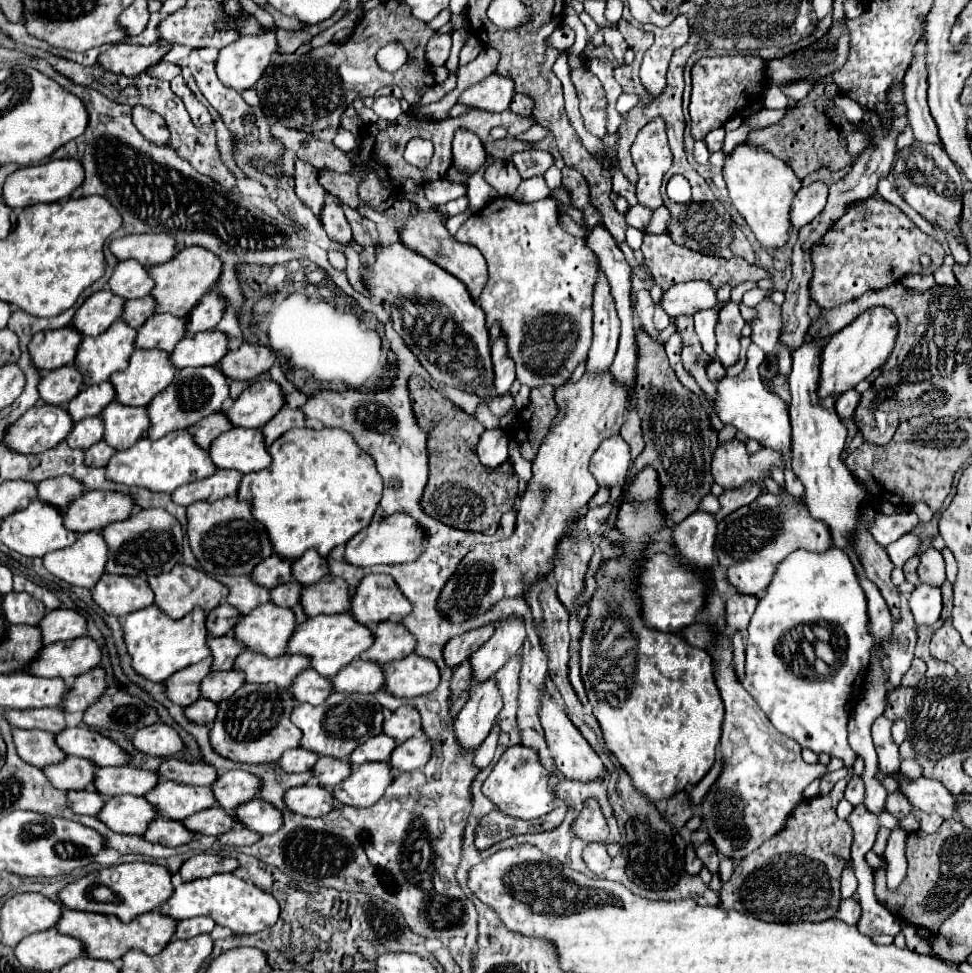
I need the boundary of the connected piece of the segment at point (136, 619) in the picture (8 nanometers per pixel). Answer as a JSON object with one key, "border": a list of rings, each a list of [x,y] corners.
{"border":[[[157,605],[129,613],[123,621],[123,631],[125,631],[127,651],[133,657],[133,669],[151,681],[165,681],[175,671],[185,669],[209,657],[211,651],[207,649],[205,621],[207,621],[205,609],[193,609],[187,617],[179,621],[165,617],[165,613]]]}

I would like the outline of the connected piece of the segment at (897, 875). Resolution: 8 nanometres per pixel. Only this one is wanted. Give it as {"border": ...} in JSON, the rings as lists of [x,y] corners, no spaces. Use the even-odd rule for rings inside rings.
{"border":[[[893,829],[889,835],[889,843],[885,849],[887,859],[887,887],[897,889],[907,871],[907,857],[905,857],[905,839],[907,833],[903,829]]]}

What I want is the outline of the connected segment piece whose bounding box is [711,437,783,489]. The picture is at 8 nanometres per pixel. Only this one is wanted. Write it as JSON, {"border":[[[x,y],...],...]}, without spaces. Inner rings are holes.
{"border":[[[731,439],[727,443],[719,443],[713,453],[711,473],[713,479],[727,487],[739,487],[747,481],[761,483],[761,477],[769,473],[769,467],[781,467],[781,457],[777,451],[763,447],[760,453],[747,455],[745,443],[739,439]]]}

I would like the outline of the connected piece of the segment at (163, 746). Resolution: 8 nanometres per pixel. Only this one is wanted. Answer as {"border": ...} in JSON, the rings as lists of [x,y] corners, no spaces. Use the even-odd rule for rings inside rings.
{"border":[[[155,723],[155,725],[139,729],[139,733],[133,735],[133,745],[139,751],[147,755],[155,755],[155,757],[175,755],[185,749],[185,743],[179,737],[179,733],[165,723]]]}

